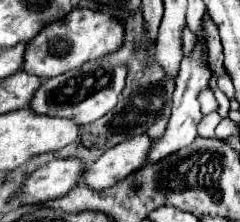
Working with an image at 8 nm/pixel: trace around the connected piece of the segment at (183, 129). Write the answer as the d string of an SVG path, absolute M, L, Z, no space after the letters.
M202 19L200 23L200 31L196 33L196 45L192 49L190 55L184 55L182 63L180 63L180 73L176 77L176 91L174 91L174 105L172 105L172 117L170 117L170 123L168 123L168 129L164 133L164 137L160 137L156 143L154 143L154 153L150 153L150 161L148 163L154 163L186 145L190 145L190 141L196 139L198 135L198 123L202 121L202 111L200 111L200 101L198 101L198 95L200 91L208 89L210 87L210 79L212 79L212 69L208 67L208 51L206 51L206 45L208 45L208 39L206 39L206 23Z

